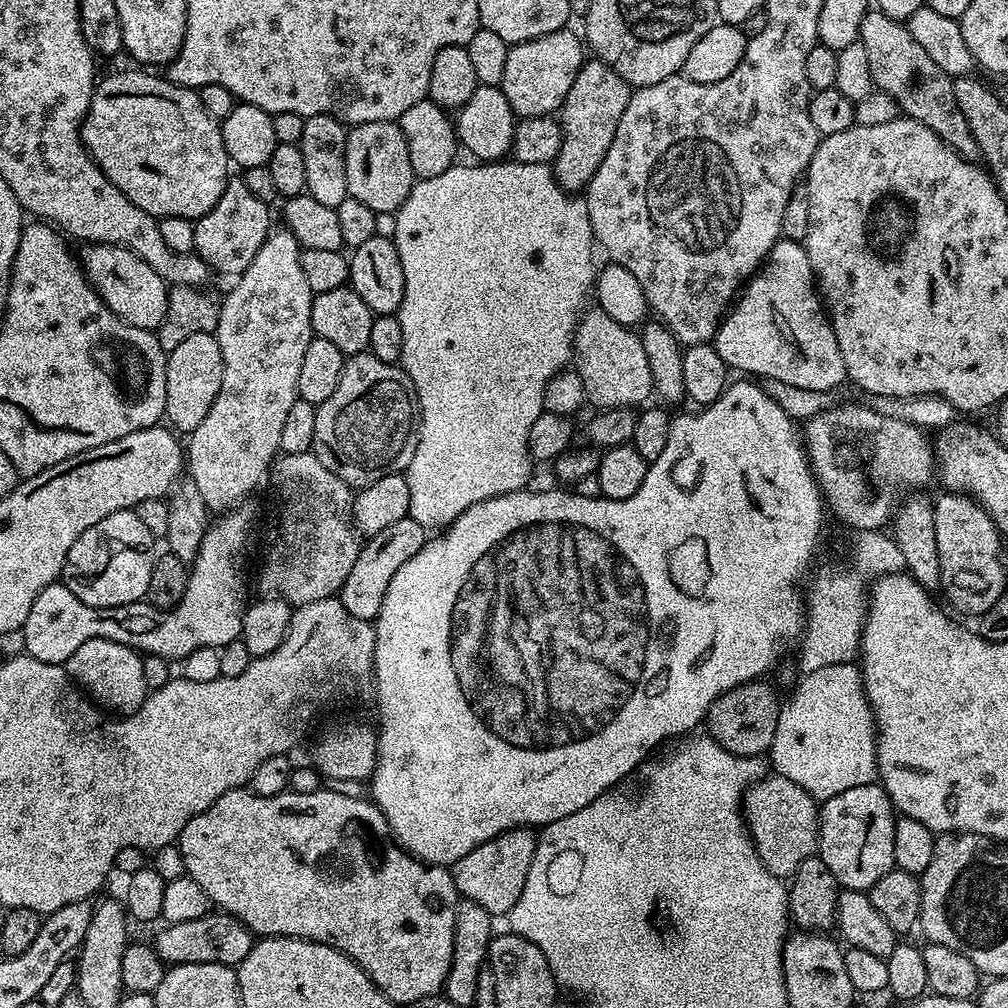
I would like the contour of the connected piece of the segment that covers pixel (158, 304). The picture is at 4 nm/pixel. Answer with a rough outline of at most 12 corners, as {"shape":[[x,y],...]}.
{"shape":[[88,244],[84,275],[125,324],[164,321],[170,291],[118,244]]}

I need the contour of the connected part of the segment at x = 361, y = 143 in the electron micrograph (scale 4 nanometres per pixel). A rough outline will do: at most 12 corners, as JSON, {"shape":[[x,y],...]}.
{"shape":[[399,123],[347,129],[346,186],[395,213],[414,183]]}

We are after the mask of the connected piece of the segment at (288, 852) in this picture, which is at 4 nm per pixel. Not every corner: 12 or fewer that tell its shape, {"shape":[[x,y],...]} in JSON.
{"shape":[[235,788],[186,873],[393,1005],[448,981],[458,893],[371,799]]}

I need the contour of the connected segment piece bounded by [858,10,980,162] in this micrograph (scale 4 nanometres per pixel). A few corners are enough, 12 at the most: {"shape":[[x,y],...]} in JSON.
{"shape":[[862,18],[873,85],[959,156],[980,160],[953,77],[907,23]]}

